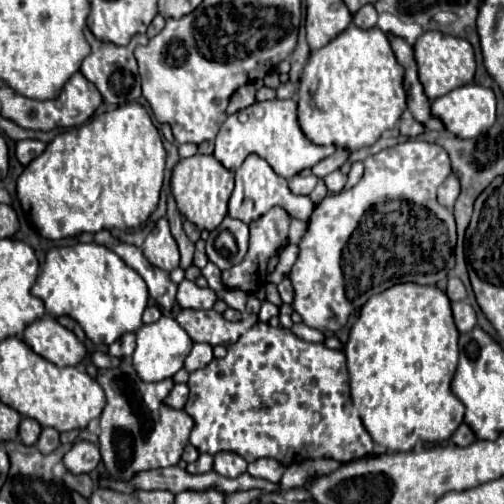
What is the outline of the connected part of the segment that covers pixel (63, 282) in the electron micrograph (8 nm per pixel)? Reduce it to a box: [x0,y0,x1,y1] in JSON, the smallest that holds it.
[31,243,149,345]

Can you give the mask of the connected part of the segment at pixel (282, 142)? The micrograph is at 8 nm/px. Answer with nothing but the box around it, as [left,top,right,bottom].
[213,99,337,179]

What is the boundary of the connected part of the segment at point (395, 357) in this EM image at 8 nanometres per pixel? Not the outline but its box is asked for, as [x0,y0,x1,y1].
[343,285,465,453]

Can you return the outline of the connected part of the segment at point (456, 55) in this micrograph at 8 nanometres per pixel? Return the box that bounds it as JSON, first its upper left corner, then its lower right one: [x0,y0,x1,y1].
[413,31,475,101]

